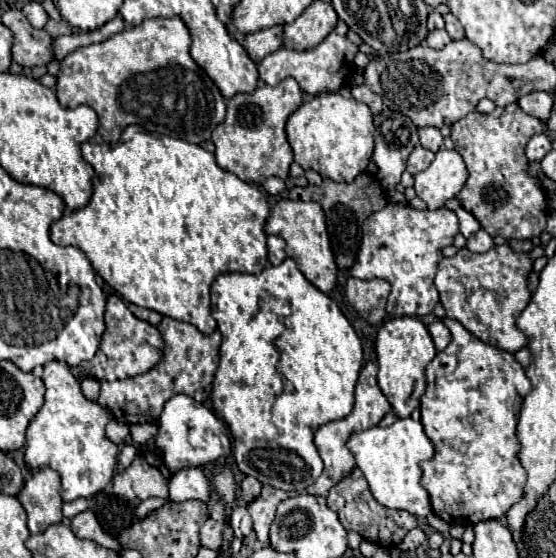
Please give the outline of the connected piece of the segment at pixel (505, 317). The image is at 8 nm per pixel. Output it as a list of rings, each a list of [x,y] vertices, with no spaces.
[[[509,242],[493,246],[483,254],[473,254],[467,248],[461,248],[453,258],[443,258],[439,262],[435,286],[441,294],[447,318],[461,322],[481,342],[515,354],[527,346],[527,338],[517,330],[515,320],[531,300],[527,288],[527,276],[531,270],[533,258],[529,252],[515,252]]]

